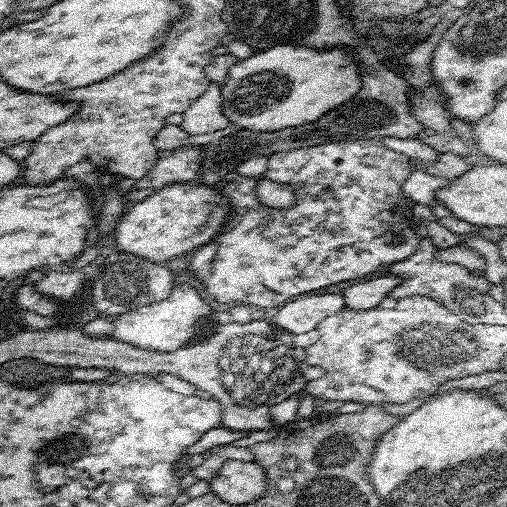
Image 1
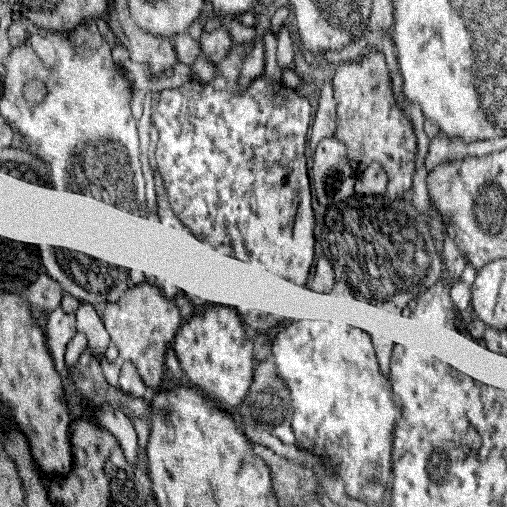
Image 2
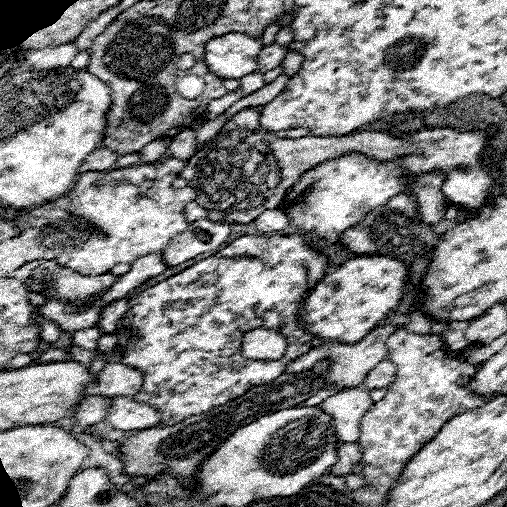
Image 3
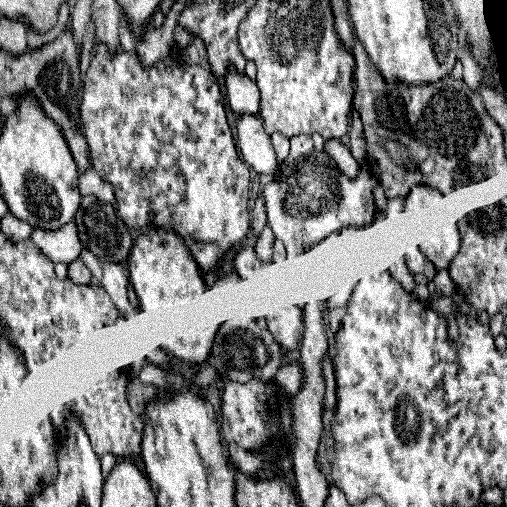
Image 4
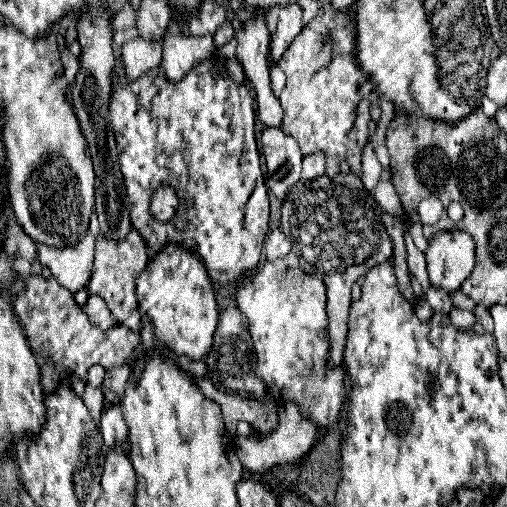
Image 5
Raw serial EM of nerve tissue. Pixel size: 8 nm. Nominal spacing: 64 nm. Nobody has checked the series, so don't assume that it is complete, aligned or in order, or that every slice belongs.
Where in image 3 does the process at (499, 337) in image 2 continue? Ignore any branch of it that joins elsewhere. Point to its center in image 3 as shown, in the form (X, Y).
(272, 55)

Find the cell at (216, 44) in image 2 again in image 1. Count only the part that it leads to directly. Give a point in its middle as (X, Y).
(449, 167)

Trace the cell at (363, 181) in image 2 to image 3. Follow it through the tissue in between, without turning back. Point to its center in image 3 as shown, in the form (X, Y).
(193, 211)

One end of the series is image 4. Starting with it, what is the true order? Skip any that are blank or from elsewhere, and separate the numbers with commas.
4, 1, 3, 5, 2

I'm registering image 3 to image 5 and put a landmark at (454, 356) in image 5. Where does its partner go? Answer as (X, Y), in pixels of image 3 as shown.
(328, 18)

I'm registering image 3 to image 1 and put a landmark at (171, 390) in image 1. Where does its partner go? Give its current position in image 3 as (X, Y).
(316, 134)

